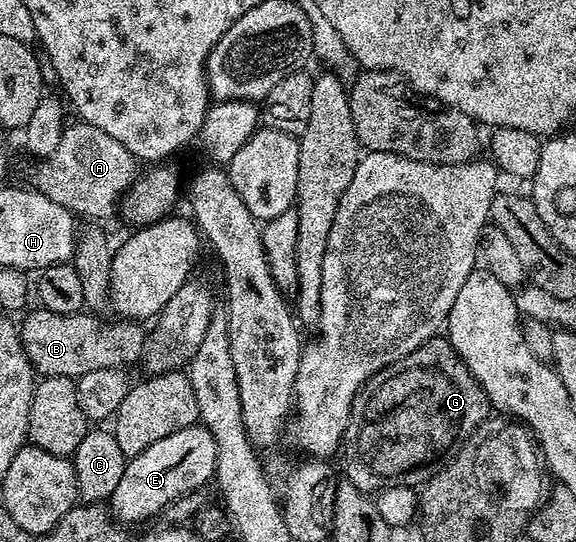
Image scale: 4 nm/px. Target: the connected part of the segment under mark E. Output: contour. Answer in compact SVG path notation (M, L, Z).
M201 423L189 425L140 451L140 455L129 458L124 467L124 476L120 478L120 484L116 491L112 491L108 502L108 508L115 521L125 523L125 521L146 521L149 517L161 514L170 508L170 504L176 499L180 499L186 493L193 493L201 490L202 484L213 478L216 467L216 439Z

